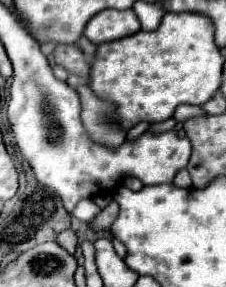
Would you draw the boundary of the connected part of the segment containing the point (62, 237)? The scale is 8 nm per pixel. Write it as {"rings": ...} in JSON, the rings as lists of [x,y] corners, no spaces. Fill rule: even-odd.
{"rings":[[[65,230],[65,232],[61,232],[61,234],[57,236],[57,244],[63,246],[69,254],[73,254],[75,248],[77,248],[77,236],[75,236],[75,232],[73,232],[73,230]]]}

